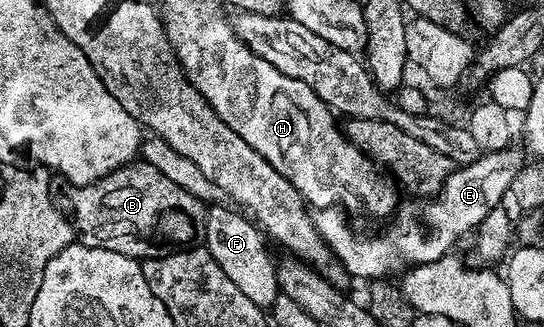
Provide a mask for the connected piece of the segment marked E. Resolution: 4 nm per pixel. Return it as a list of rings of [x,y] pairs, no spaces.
[[[510,145],[502,151],[490,151],[482,154],[477,163],[458,166],[451,177],[447,177],[436,196],[430,198],[426,202],[429,204],[422,209],[421,223],[425,226],[425,231],[421,228],[416,213],[405,205],[398,206],[388,224],[390,227],[382,235],[361,236],[359,232],[352,231],[345,224],[346,212],[336,207],[320,208],[313,215],[313,223],[325,244],[332,249],[333,256],[349,270],[354,280],[372,281],[393,277],[393,274],[396,276],[410,267],[434,263],[450,254],[454,250],[453,246],[472,227],[479,226],[500,205],[501,198],[509,195],[511,181],[515,181],[527,163],[526,152],[518,147]]]

